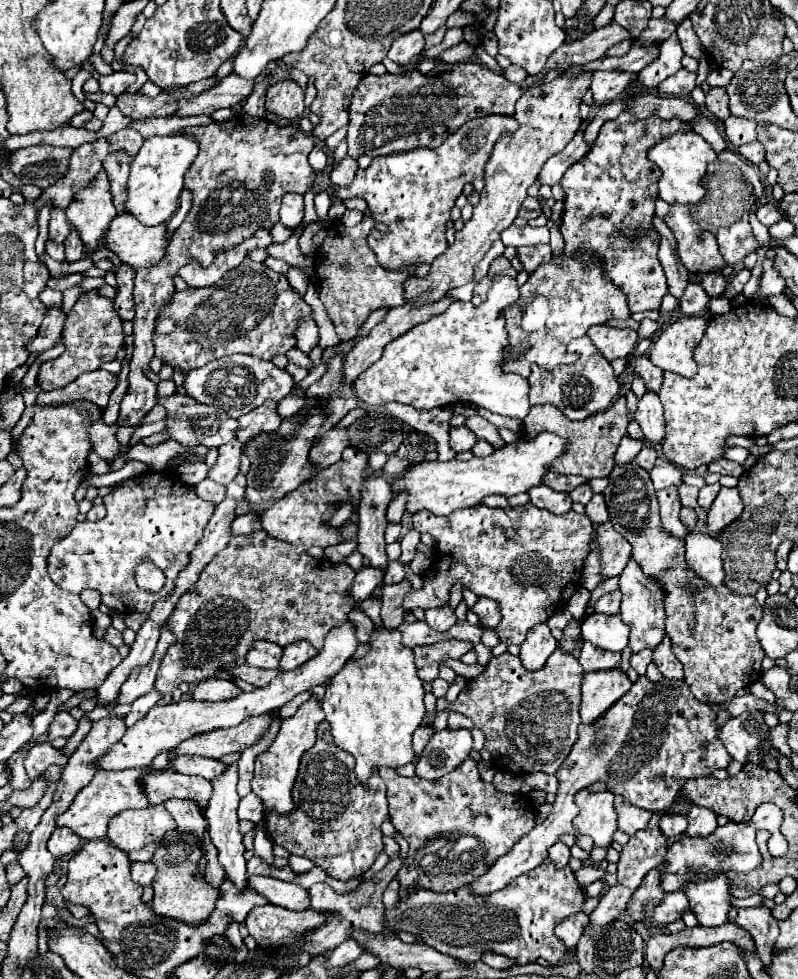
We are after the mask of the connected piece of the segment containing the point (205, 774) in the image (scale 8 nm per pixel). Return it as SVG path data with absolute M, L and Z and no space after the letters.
M169 753L169 769L177 773L187 773L187 775L199 775L203 779L215 779L221 775L227 765L219 763L217 759L207 759L199 755L179 755L179 753Z

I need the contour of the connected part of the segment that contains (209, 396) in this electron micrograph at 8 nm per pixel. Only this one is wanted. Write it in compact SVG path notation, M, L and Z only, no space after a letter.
M239 353L211 361L205 367L197 367L195 371L189 371L183 383L187 395L191 395L193 399L205 405L215 405L223 409L233 419L241 417L247 411L253 411L255 407L263 405L267 399L279 403L293 389L293 385L295 381L285 369L277 369L271 361L263 361Z

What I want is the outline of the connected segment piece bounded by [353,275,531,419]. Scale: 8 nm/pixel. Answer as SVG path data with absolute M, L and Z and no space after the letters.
M497 275L493 277L493 285L483 305L473 307L471 303L451 303L445 313L431 317L427 323L421 323L419 327L413 327L411 331L407 331L405 335L401 335L399 339L391 341L385 347L383 357L355 379L353 389L357 393L357 399L361 399L365 405L385 405L389 401L397 401L411 405L419 411L469 401L477 407L489 409L491 413L523 419L531 407L527 399L529 383L519 375L503 373L503 351L509 345L509 333L505 329L503 311L511 307L517 299L519 299L517 281L513 277Z

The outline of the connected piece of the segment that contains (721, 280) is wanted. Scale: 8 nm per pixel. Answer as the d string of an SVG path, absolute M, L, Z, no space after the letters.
M713 271L709 275L703 275L701 287L707 291L709 297L721 297L727 287L727 279L721 275L721 271Z

